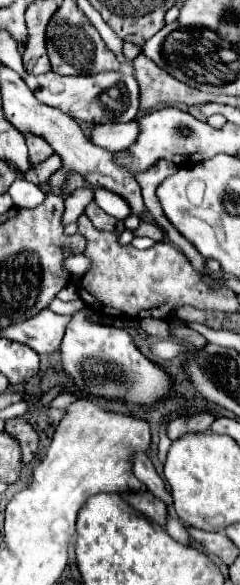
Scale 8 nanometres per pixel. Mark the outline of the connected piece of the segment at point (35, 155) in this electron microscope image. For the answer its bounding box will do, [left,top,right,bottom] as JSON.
[25,133,55,165]

